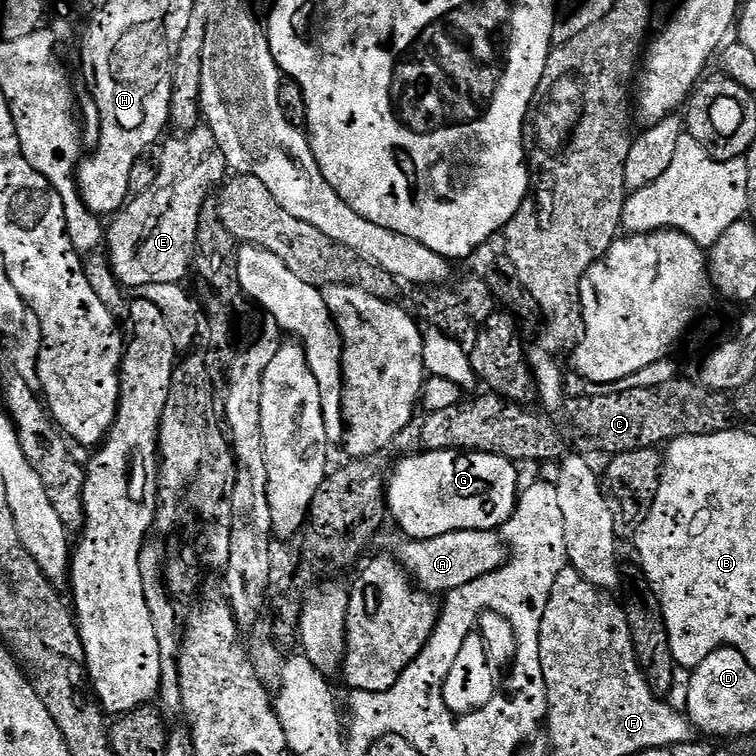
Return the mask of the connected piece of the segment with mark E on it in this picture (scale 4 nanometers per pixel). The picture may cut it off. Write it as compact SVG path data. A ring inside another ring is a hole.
M207 126L185 132L176 139L180 140L163 141L164 161L159 161L154 186L150 186L146 194L132 196L115 213L113 224L109 223L106 228L108 261L117 279L128 290L139 290L150 283L185 283L194 264L202 206L225 183L230 172Z

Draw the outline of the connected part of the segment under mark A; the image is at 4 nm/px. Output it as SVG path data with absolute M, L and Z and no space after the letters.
M458 530L450 534L438 534L429 540L403 541L398 559L405 572L423 591L429 594L447 594L498 570L508 563L509 549L499 540L495 531Z

